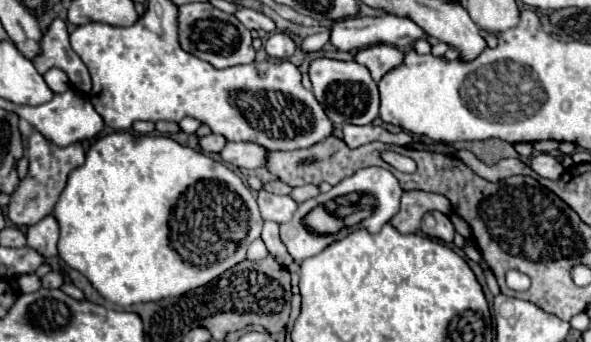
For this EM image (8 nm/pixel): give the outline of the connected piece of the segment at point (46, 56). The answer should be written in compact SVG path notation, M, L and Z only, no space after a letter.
M54 19L48 25L48 29L42 33L40 53L32 57L32 63L38 69L38 73L44 73L52 67L62 69L68 75L72 87L76 91L82 91L84 95L88 95L92 89L90 73L86 65L80 61L80 57L72 51L70 41L68 41L66 23L62 19Z

